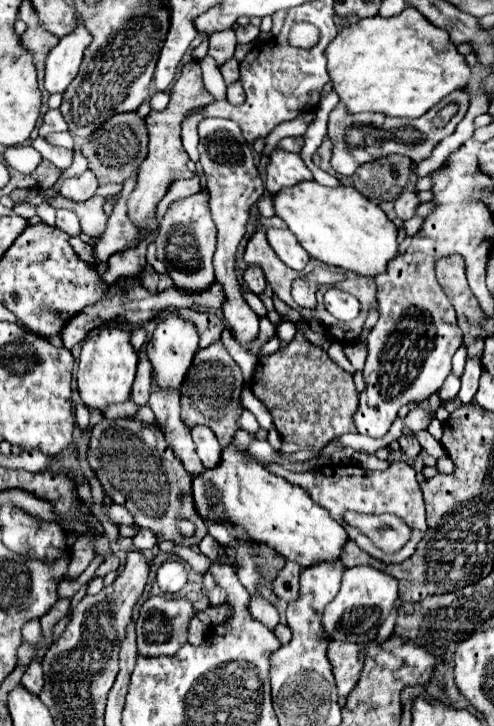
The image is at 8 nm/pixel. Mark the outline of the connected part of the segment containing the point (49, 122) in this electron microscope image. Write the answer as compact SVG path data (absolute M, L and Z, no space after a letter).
M48 110L42 118L42 126L40 126L40 136L46 138L52 130L66 130L66 122L62 120L62 114L58 110Z

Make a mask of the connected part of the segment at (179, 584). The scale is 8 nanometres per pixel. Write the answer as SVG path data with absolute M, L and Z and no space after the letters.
M168 560L164 562L158 572L156 572L156 584L160 586L162 592L166 594L176 594L184 588L186 584L186 568L182 562L176 562L176 560Z

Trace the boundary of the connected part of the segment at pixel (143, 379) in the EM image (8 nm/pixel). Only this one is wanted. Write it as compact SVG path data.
M140 356L138 370L136 370L136 380L134 380L134 386L132 386L132 400L136 404L144 406L150 400L150 388L152 388L150 360L146 356Z

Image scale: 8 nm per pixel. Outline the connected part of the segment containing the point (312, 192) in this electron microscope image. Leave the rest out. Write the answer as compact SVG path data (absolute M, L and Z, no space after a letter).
M304 180L272 196L272 204L276 216L286 222L298 240L288 228L266 228L266 236L278 258L294 270L304 270L310 254L328 266L338 266L362 276L376 276L386 270L388 260L398 252L396 226L376 202L364 198L356 188L328 188L316 184L316 180Z

